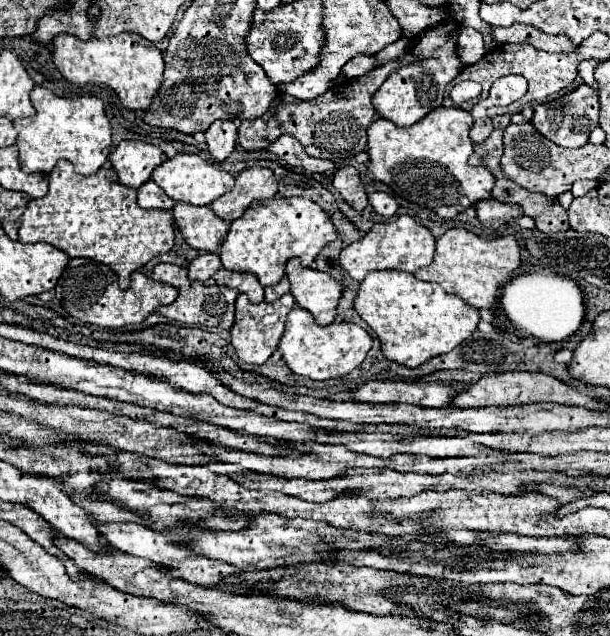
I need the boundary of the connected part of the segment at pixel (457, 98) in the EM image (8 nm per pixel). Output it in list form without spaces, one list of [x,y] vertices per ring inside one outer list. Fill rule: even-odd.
[[[461,81],[461,83],[457,83],[451,89],[451,93],[449,93],[449,97],[451,97],[451,101],[455,105],[459,105],[463,101],[469,101],[473,97],[479,97],[479,95],[481,95],[481,85],[473,83],[473,81]]]

